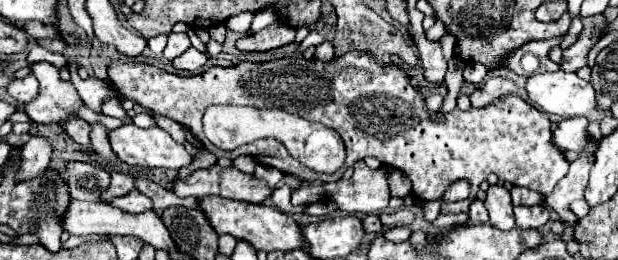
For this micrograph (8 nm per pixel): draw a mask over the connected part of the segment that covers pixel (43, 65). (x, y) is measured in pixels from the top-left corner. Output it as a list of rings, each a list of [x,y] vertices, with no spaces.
[[[35,62],[31,66],[31,70],[33,70],[33,76],[39,80],[39,96],[31,104],[25,106],[27,116],[37,124],[61,124],[61,122],[67,122],[71,118],[77,118],[77,110],[85,104],[83,104],[81,96],[77,94],[73,82],[61,80],[59,68],[49,64],[49,62]]]

